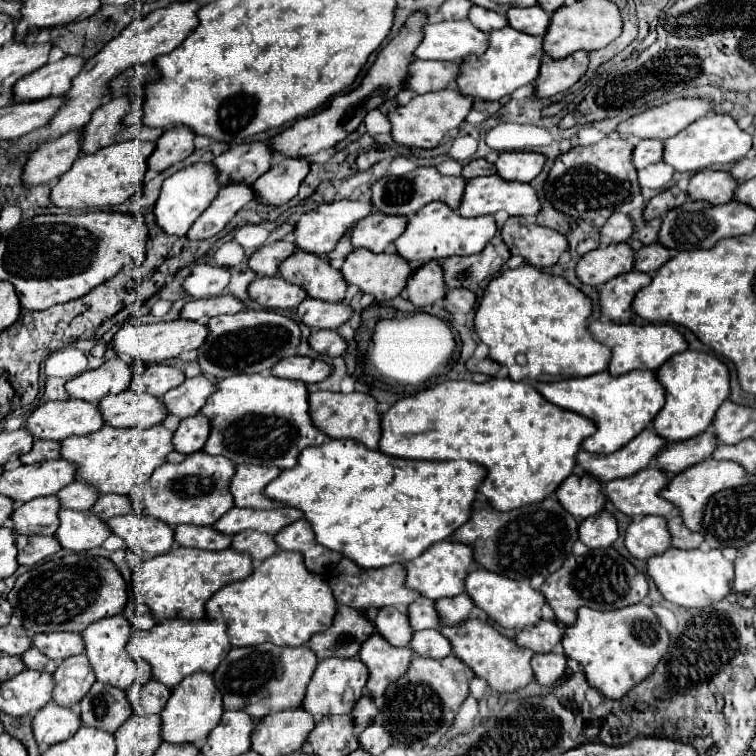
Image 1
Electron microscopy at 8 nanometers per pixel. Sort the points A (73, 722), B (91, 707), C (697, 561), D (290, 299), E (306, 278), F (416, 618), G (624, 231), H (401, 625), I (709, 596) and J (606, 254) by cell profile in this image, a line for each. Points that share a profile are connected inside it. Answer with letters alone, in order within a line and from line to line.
A
B
C I
D
E
F
G
H
J

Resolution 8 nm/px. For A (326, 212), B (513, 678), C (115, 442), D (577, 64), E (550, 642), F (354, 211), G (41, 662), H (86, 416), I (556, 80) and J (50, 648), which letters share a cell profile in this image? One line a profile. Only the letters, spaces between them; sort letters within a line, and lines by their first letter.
A F
B
C
D I
E
G
H
J

